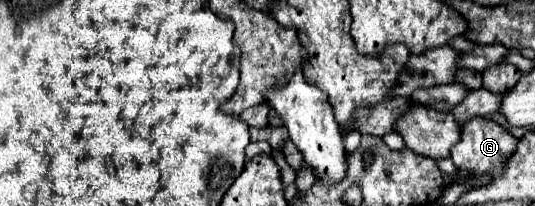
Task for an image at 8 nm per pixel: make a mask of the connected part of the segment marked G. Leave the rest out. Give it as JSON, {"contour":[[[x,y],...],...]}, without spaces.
{"contour":[[[472,117],[472,121],[466,121],[460,125],[462,127],[462,139],[458,145],[452,147],[452,161],[458,169],[466,169],[472,175],[490,175],[500,177],[508,165],[508,159],[514,155],[516,145],[518,145],[518,137],[514,137],[508,129],[504,129],[502,125],[498,125],[492,119],[484,119],[484,117]]]}

